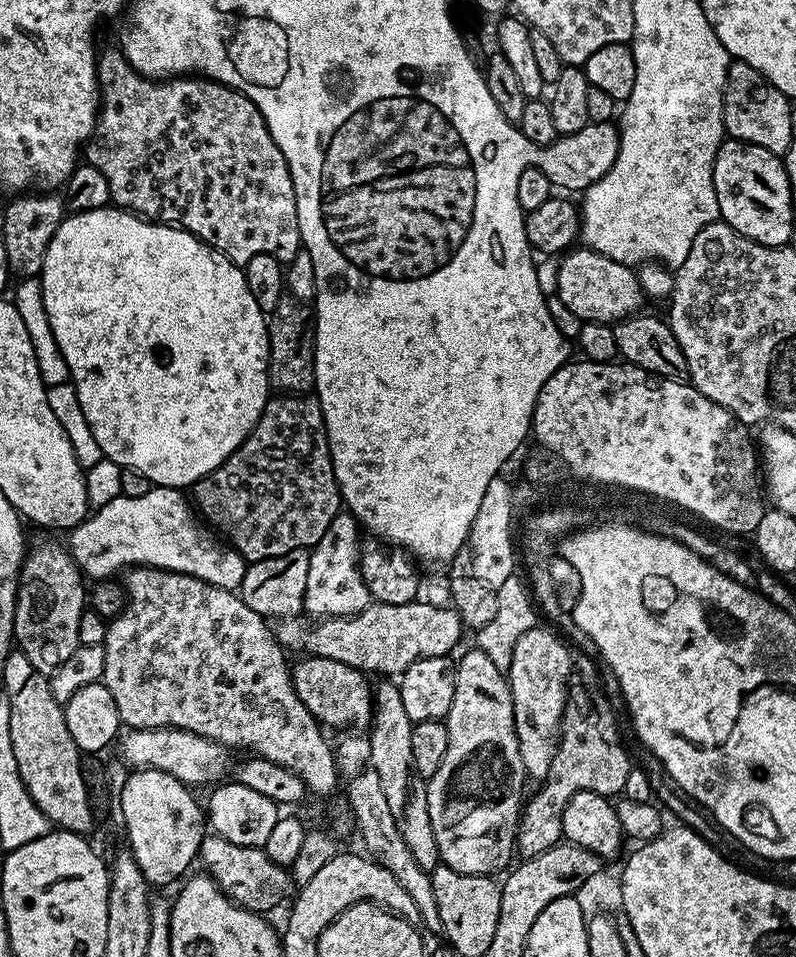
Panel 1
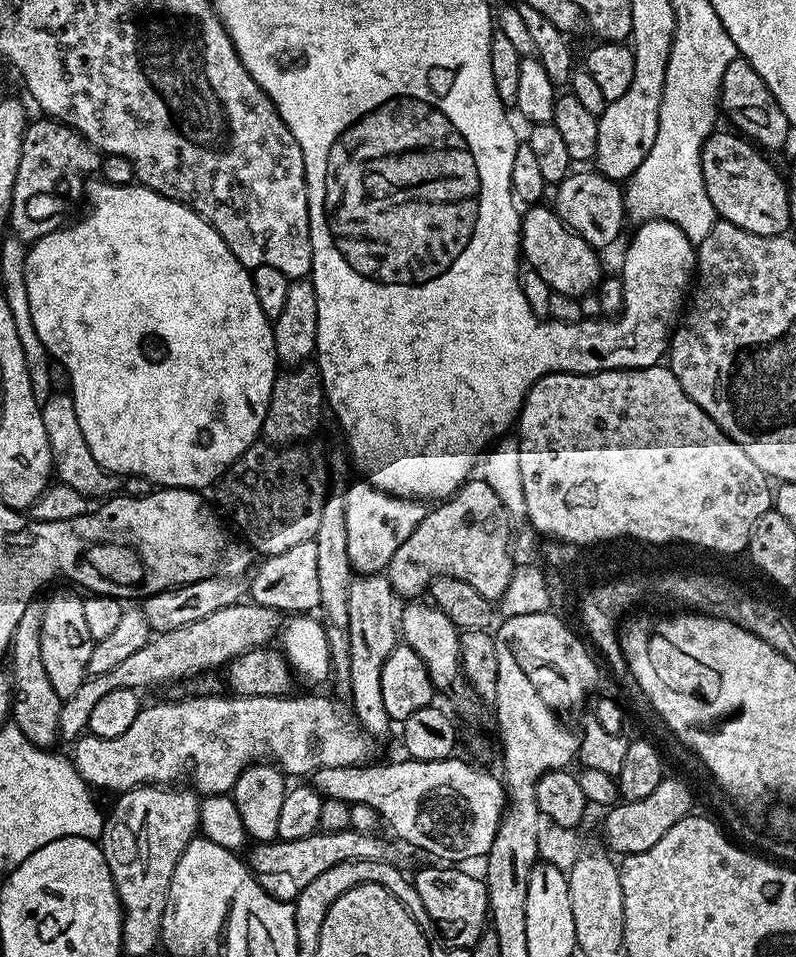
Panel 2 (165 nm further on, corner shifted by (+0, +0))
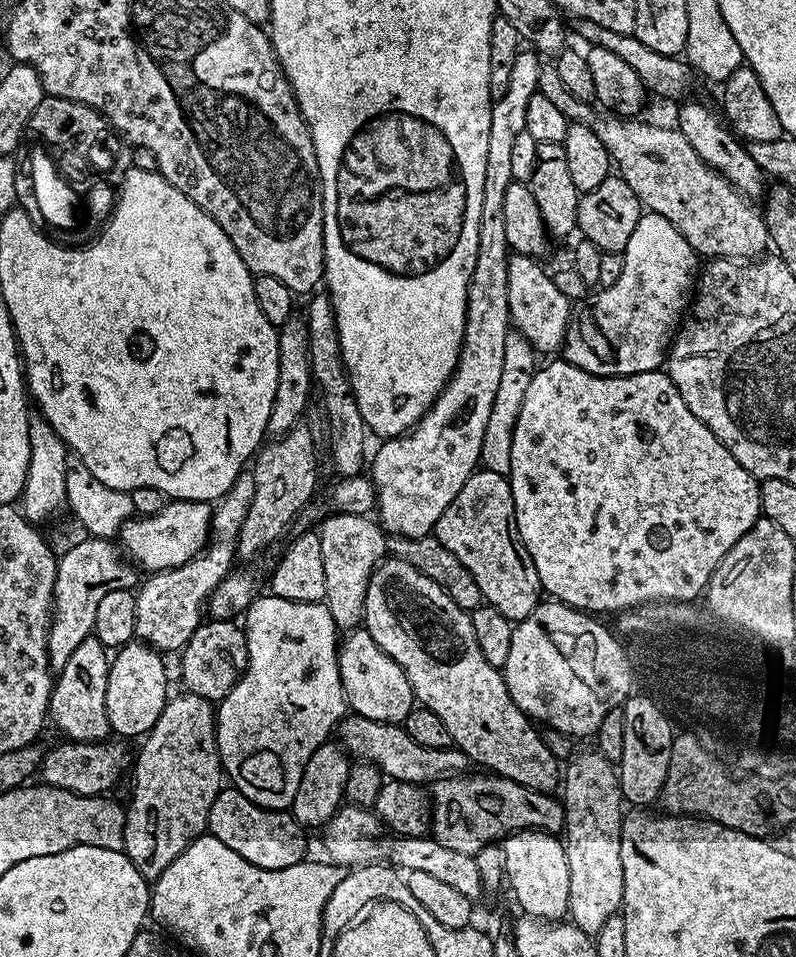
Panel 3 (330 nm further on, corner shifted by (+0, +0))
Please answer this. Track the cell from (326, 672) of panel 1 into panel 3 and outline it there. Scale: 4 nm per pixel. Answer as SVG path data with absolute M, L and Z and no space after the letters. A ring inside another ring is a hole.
M205 619L190 634L186 646L179 653L180 680L187 691L198 694L202 698L219 702L230 694L232 687L240 681L244 667L248 665L248 640L241 625L235 619Z

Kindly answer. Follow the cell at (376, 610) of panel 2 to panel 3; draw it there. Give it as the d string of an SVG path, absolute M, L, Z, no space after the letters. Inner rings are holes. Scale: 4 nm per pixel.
M345 512L325 516L318 531L326 574L326 594L322 602L330 610L337 629L355 630L364 623L364 603L372 571L389 555L389 537L375 519Z

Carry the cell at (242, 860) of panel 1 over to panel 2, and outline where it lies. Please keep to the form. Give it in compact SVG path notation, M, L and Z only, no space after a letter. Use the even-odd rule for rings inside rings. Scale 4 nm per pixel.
M347 828L345 832L325 832L317 830L312 836L298 838L297 840L275 839L271 842L260 842L255 845L256 849L252 852L250 867L257 880L260 881L265 890L276 899L295 901L296 896L302 890L306 890L309 882L314 882L318 874L323 874L325 870L330 870L330 866L338 866L338 862L347 860L387 860L395 861L396 852L384 840L379 840L378 835L371 832L355 832L353 828Z

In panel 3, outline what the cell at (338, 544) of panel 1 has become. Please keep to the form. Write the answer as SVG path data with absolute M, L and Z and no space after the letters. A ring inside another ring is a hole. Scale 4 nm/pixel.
M520 51L518 58L514 58L514 70L510 70L510 86L506 86L506 94L492 105L490 143L486 146L486 182L482 186L482 218L478 222L478 254L468 283L464 337L456 369L448 385L440 391L440 396L415 428L405 435L385 439L381 443L384 445L370 456L370 479L376 487L375 511L380 512L378 523L385 533L392 536L422 538L429 535L438 518L442 518L446 506L458 498L458 490L466 486L481 463L482 440L498 382L501 381L506 336L510 331L510 249L502 202L506 202L506 190L514 182L510 174L514 162L514 138L524 132L526 106L530 106L530 98L537 95L541 67L541 57L535 51Z

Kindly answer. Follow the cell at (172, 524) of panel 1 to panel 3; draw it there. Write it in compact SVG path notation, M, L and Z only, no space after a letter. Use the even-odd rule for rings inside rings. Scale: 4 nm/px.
M198 500L165 503L158 514L125 520L118 532L119 547L137 569L145 568L148 574L182 566L204 551L210 539L212 509L211 503Z

